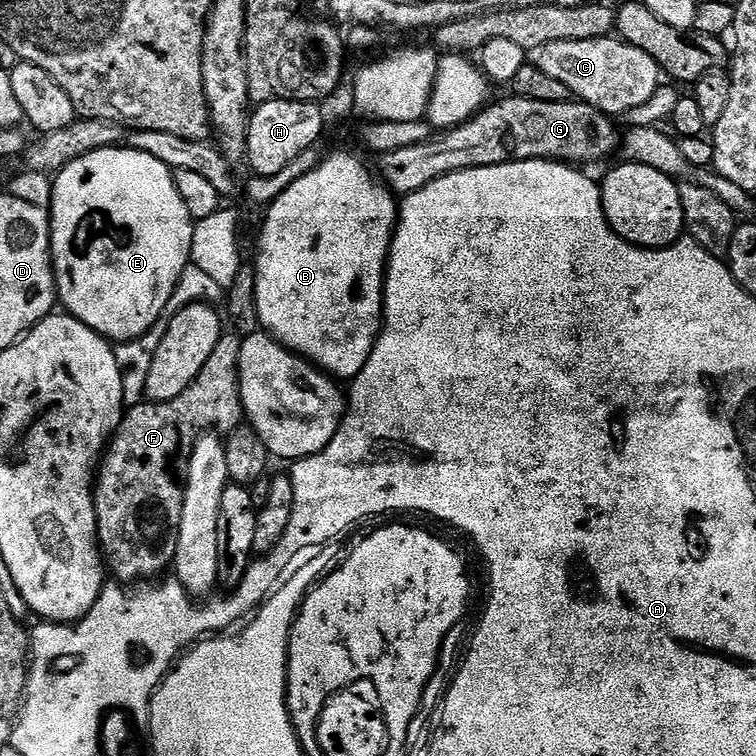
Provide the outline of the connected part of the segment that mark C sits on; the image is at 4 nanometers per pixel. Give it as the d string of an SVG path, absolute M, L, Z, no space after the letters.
M612 36L586 42L550 42L539 49L538 56L541 70L564 83L577 101L594 106L613 118L650 103L662 81L660 68L650 54Z

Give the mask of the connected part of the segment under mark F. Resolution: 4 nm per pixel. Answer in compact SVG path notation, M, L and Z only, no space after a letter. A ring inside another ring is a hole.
M221 334L218 346L214 346L206 366L198 370L198 378L170 402L145 402L131 405L125 411L123 420L116 427L111 441L103 453L98 475L94 480L96 497L96 535L100 538L100 551L107 571L112 572L120 582L148 582L173 567L178 546L178 526L182 516L184 489L172 473L172 463L180 451L191 449L196 439L205 430L229 434L240 427L245 419L244 407L240 401L240 375L238 358L242 354L241 337L236 334Z

